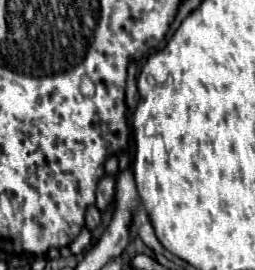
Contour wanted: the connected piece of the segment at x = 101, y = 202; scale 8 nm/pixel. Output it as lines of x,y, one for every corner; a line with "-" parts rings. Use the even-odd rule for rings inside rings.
104,176
104,178
98,182
98,190
96,190
96,208
98,208
100,212
104,212
104,210
108,208
108,204
112,202
112,198
114,198
114,190
116,190
114,184
116,184
116,182
114,182
112,176

